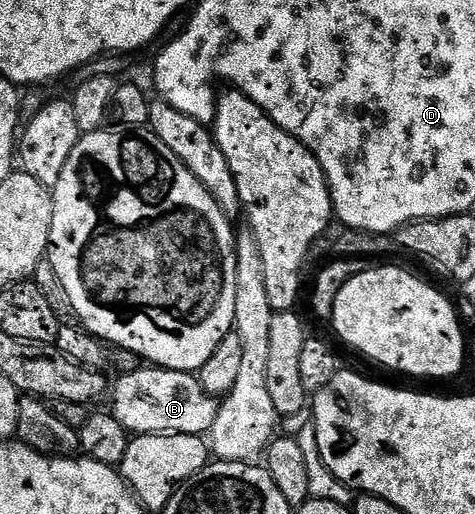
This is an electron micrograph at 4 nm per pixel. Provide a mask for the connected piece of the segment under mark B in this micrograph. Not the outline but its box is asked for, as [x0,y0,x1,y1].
[112,368,218,436]

